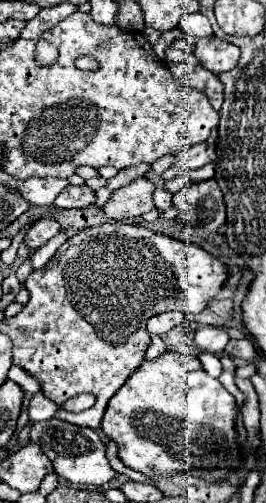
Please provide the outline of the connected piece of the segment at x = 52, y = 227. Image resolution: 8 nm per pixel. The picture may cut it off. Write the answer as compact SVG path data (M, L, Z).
M42 218L42 220L34 222L34 224L28 228L28 232L26 232L26 236L24 236L24 242L28 244L28 248L36 250L36 248L44 246L44 244L46 244L52 236L56 236L58 232L60 232L60 224L58 224L56 220L52 220L52 218Z

